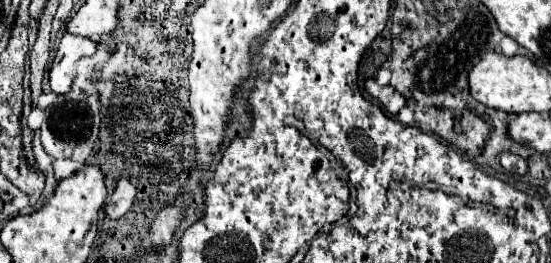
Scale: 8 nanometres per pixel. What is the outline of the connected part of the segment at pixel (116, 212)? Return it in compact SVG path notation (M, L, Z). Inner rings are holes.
M120 179L112 197L108 199L108 205L106 205L106 213L110 219L118 219L122 217L124 213L128 213L128 209L132 207L134 203L134 197L136 197L138 189L128 181L128 179Z

